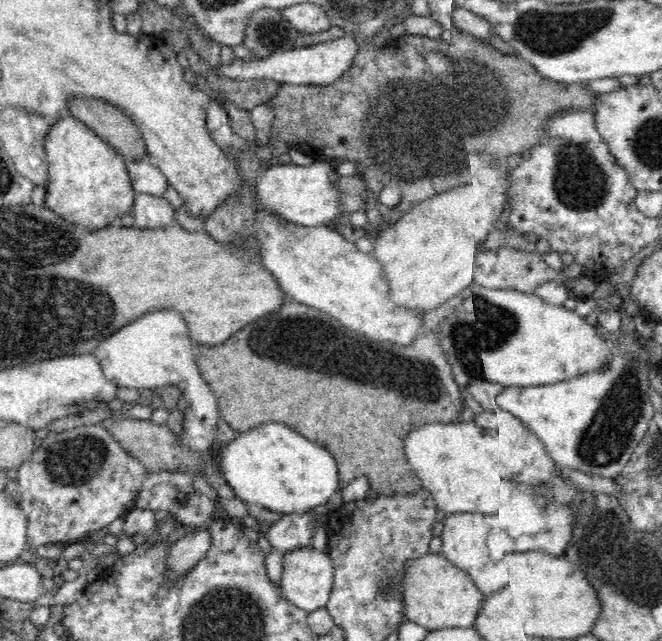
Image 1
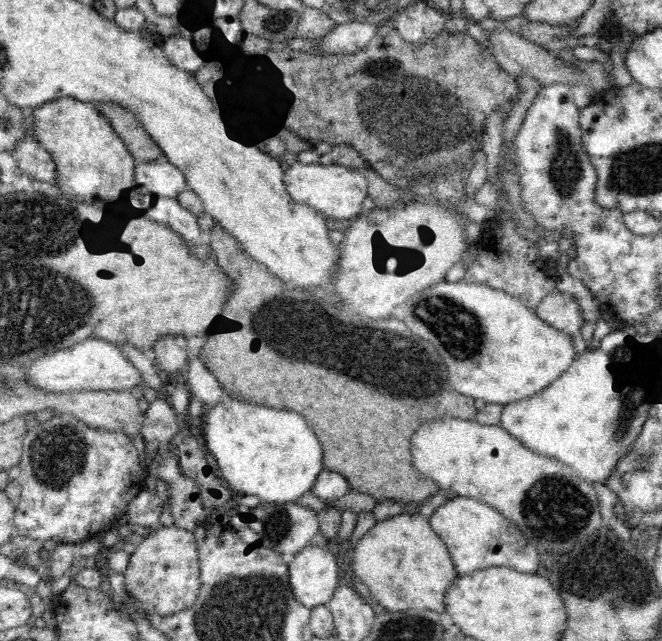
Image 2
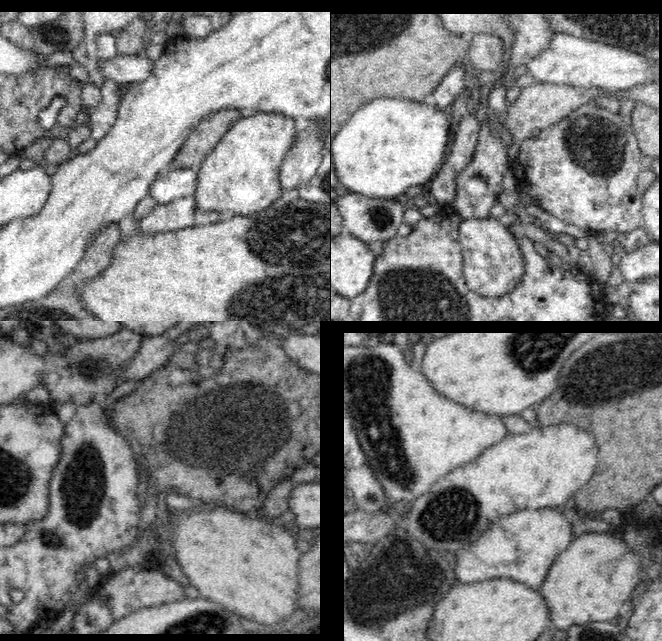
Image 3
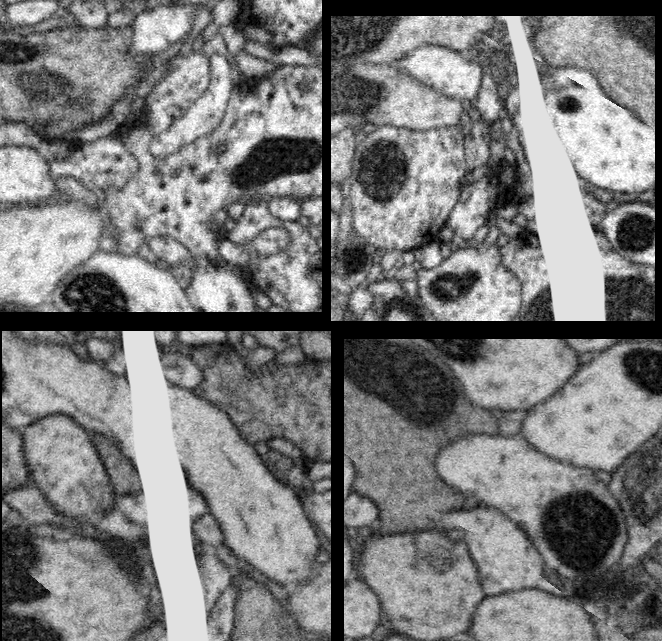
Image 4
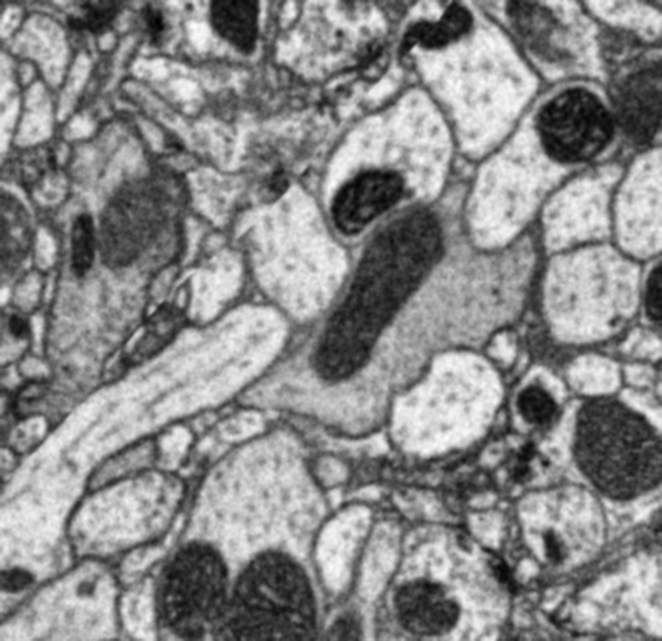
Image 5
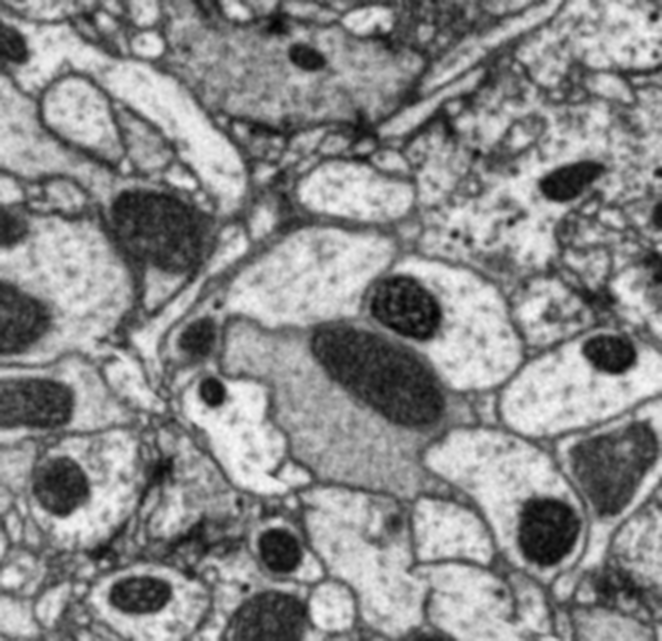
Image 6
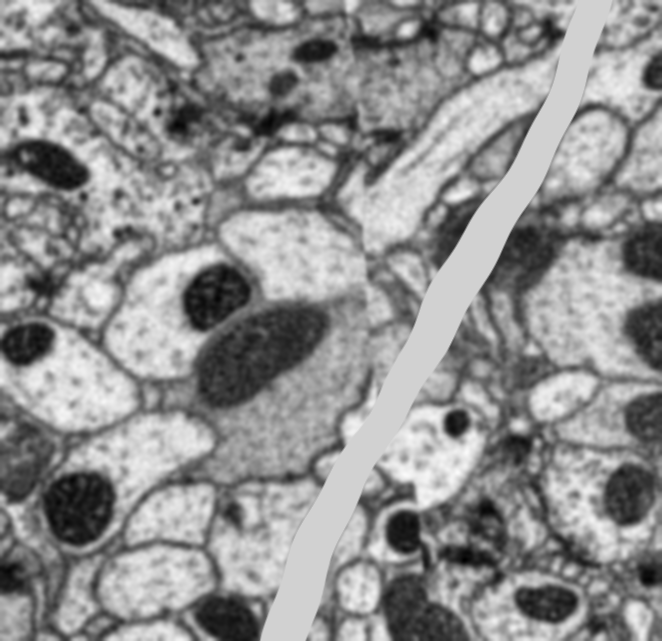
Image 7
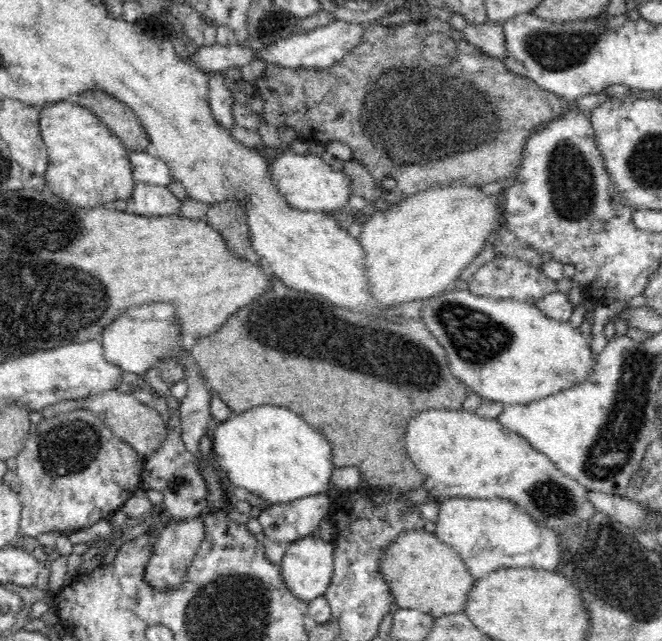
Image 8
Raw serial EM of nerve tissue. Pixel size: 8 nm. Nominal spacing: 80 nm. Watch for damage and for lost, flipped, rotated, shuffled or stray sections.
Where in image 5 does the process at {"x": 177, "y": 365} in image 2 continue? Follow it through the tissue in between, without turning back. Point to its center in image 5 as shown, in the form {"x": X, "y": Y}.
{"x": 329, "y": 470}

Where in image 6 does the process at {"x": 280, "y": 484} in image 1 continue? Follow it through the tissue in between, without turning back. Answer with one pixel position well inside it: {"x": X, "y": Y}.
{"x": 228, "y": 420}

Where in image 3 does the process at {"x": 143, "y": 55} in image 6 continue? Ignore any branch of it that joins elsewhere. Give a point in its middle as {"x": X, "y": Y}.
{"x": 127, "y": 69}

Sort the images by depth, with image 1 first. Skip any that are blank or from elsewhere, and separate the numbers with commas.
1, 8, 3, 2, 5, 4, 7, 6

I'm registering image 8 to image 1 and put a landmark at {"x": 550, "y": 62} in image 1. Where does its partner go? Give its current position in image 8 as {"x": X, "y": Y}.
{"x": 552, "y": 77}

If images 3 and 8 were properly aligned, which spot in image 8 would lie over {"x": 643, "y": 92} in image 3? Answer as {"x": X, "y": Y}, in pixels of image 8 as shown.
{"x": 15, "y": 399}

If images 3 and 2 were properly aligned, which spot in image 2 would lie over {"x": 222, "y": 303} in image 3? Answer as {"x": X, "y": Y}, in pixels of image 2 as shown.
{"x": 107, "y": 292}

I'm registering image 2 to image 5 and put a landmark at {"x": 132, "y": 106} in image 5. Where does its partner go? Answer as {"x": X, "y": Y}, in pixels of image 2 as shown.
{"x": 517, "y": 91}

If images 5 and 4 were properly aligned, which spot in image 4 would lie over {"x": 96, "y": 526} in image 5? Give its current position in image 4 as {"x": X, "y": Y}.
{"x": 51, "y": 445}

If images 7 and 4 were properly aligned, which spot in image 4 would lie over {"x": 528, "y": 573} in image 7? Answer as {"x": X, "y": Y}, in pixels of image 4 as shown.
{"x": 467, "y": 259}

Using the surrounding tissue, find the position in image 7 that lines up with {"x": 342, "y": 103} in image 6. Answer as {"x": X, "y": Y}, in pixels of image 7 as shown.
{"x": 292, "y": 91}

